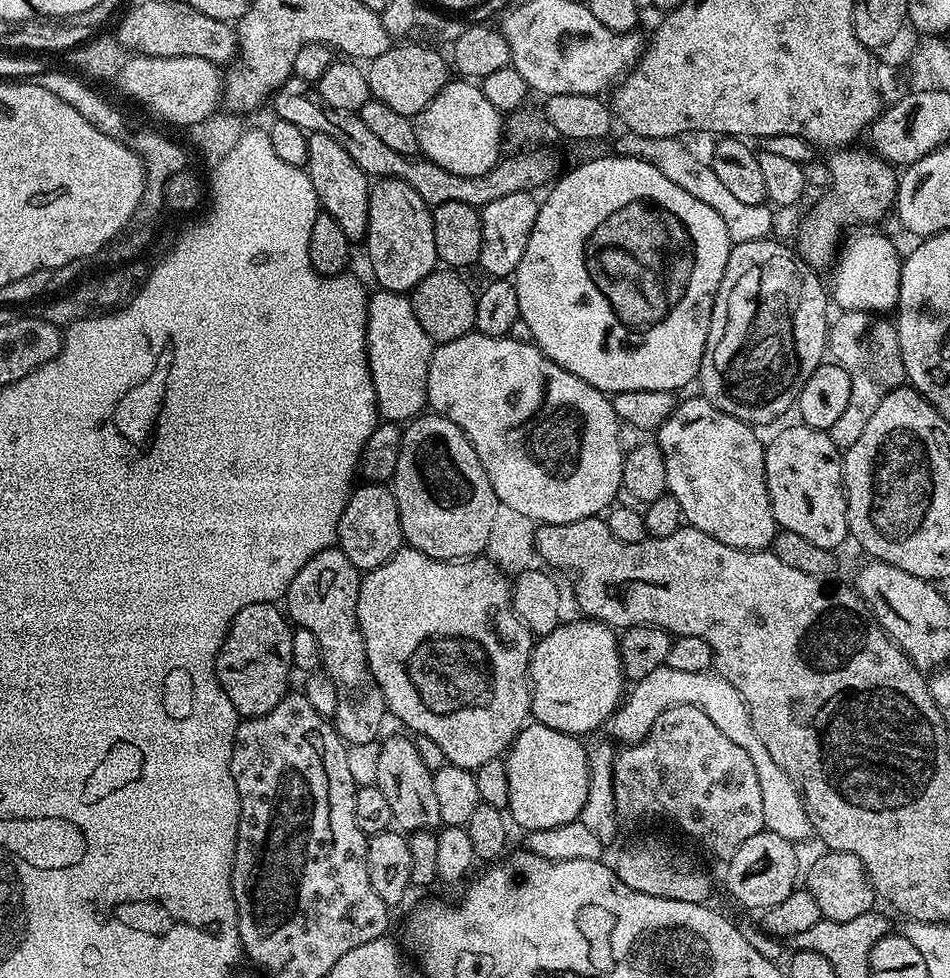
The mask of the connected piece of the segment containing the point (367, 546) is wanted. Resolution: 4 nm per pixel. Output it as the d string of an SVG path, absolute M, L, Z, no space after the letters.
M367 482L353 487L346 510L342 510L342 518L338 522L336 539L346 558L350 558L358 569L371 570L387 562L404 544L398 502L391 487Z

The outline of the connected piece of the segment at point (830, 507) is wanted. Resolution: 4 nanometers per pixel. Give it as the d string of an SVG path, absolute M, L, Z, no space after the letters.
M795 422L784 428L772 441L767 441L764 450L764 477L768 497L777 525L783 530L794 530L810 542L823 548L839 549L839 544L849 539L848 499L844 493L844 461L841 449L834 446L827 431L807 428L803 422Z

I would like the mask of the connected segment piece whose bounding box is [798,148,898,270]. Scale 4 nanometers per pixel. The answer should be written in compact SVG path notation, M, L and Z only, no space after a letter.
M844 148L827 157L826 163L830 181L828 196L822 197L813 206L812 213L805 215L798 225L799 255L816 270L827 269L835 261L842 240L840 228L847 224L872 226L875 220L893 211L898 183L897 169L871 150Z

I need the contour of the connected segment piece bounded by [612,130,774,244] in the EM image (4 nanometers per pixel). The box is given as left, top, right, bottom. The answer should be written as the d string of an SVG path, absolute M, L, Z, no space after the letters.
M623 131L614 142L613 153L617 156L638 157L640 160L649 161L656 169L661 170L670 182L693 195L698 201L710 206L717 211L726 225L727 234L733 243L741 244L746 241L762 240L771 235L773 231L773 211L766 204L747 205L741 202L715 174L712 166L696 158L693 152L677 137L646 138L645 135L636 135L630 131Z

